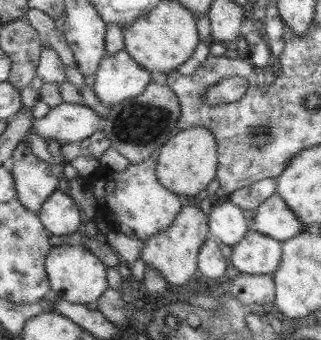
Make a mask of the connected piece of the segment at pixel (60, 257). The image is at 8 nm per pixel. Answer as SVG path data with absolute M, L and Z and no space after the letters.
M60 244L51 246L46 256L44 267L50 282L51 295L69 303L87 305L100 299L109 288L106 280L106 264L82 245Z

